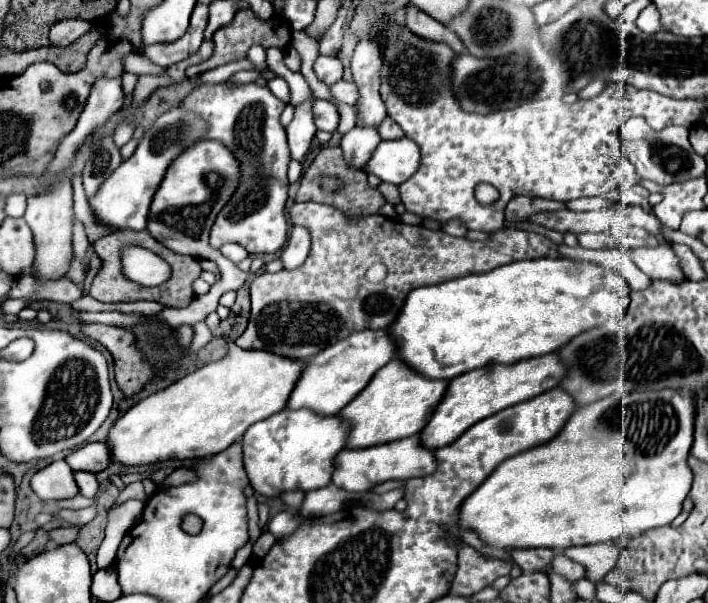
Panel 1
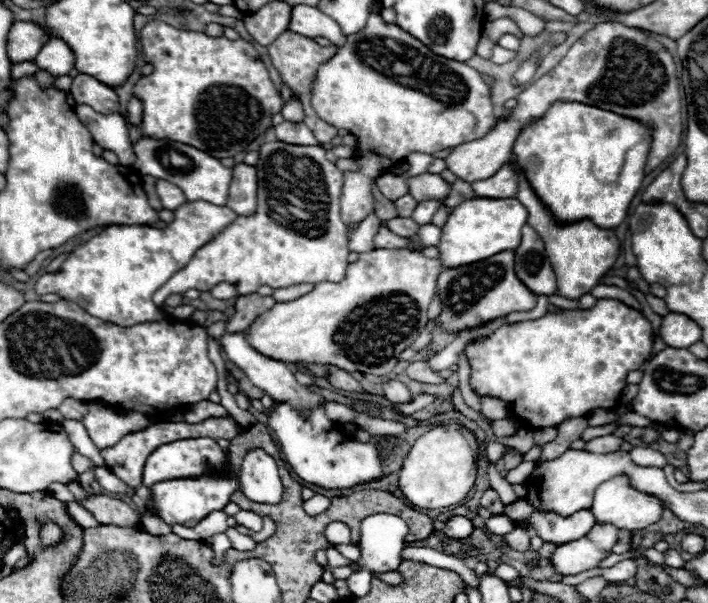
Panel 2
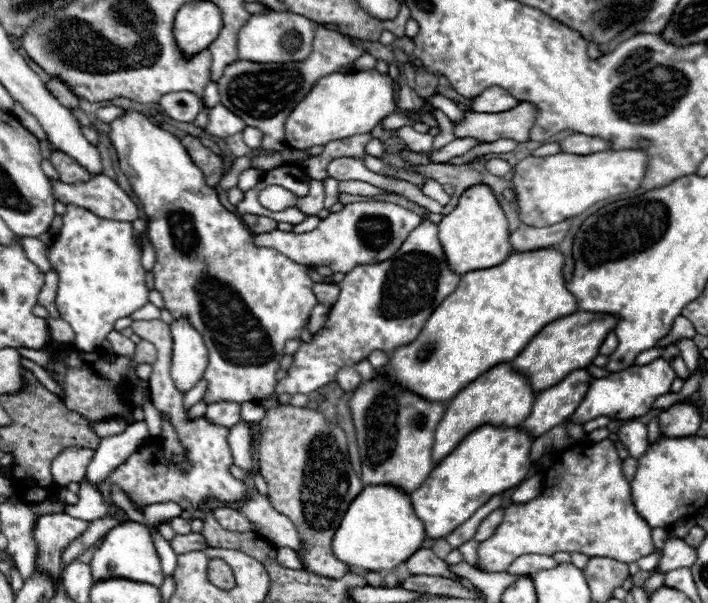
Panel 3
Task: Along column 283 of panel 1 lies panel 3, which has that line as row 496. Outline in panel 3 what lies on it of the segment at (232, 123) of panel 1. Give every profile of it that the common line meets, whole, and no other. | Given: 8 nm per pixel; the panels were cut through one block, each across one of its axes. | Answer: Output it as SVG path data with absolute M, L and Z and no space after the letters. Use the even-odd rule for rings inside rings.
M158 356L156 362L152 364L150 398L152 398L154 408L162 416L170 418L174 432L178 434L182 446L186 448L186 456L190 460L190 470L182 472L172 460L168 460L164 454L164 448L162 448L162 444L158 444L158 440L146 442L146 444L138 446L136 452L130 454L124 464L114 468L108 474L108 478L98 486L104 502L116 508L116 504L110 498L112 486L118 486L126 494L126 498L138 508L156 504L156 502L176 502L184 510L200 510L200 506L204 506L210 500L216 500L222 504L238 504L238 502L246 500L246 492L248 492L246 484L236 480L230 474L230 466L234 464L232 452L228 446L230 428L212 424L204 416L196 418L196 420L188 418L188 410L184 408L184 392L180 392L176 388L174 380L170 376L170 364L172 364L172 356Z

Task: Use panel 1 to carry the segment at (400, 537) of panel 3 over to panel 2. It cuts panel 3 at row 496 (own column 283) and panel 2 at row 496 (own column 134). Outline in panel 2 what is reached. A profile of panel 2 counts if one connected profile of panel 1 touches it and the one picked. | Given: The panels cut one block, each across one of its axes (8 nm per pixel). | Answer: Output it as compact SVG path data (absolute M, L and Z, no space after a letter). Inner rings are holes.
M456 424L438 426L420 436L404 458L402 468L398 472L398 488L402 490L404 498L414 506L430 510L452 506L464 500L470 488L474 486L474 480L478 476L476 450L478 442L470 430L460 428Z

